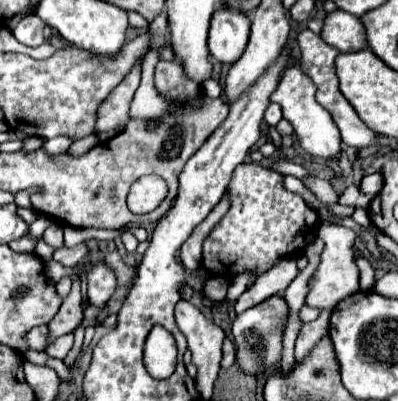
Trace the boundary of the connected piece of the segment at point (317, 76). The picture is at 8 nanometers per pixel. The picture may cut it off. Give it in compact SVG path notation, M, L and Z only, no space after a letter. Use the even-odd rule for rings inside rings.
M311 30L299 32L297 42L299 42L299 48L301 48L301 70L315 82L315 86L317 86L317 102L333 116L333 122L341 130L341 140L345 144L349 144L349 146L355 146L355 148L373 144L375 138L377 138L377 134L373 134L373 130L369 130L361 122L361 118L355 114L353 106L347 102L347 98L339 90L339 80L337 80L337 74L335 74L335 58L337 58L339 50L333 48L333 46L329 46L329 44L325 44L321 40L321 36L313 34Z

